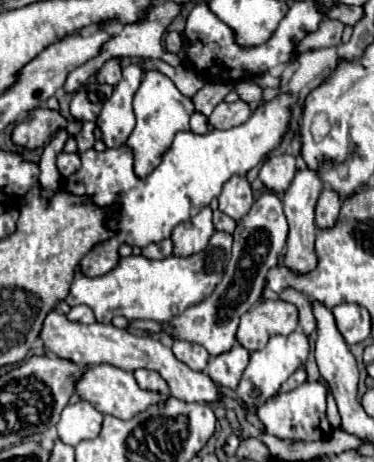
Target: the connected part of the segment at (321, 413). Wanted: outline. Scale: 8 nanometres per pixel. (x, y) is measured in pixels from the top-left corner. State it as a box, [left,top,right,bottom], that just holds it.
[256,382,326,440]

